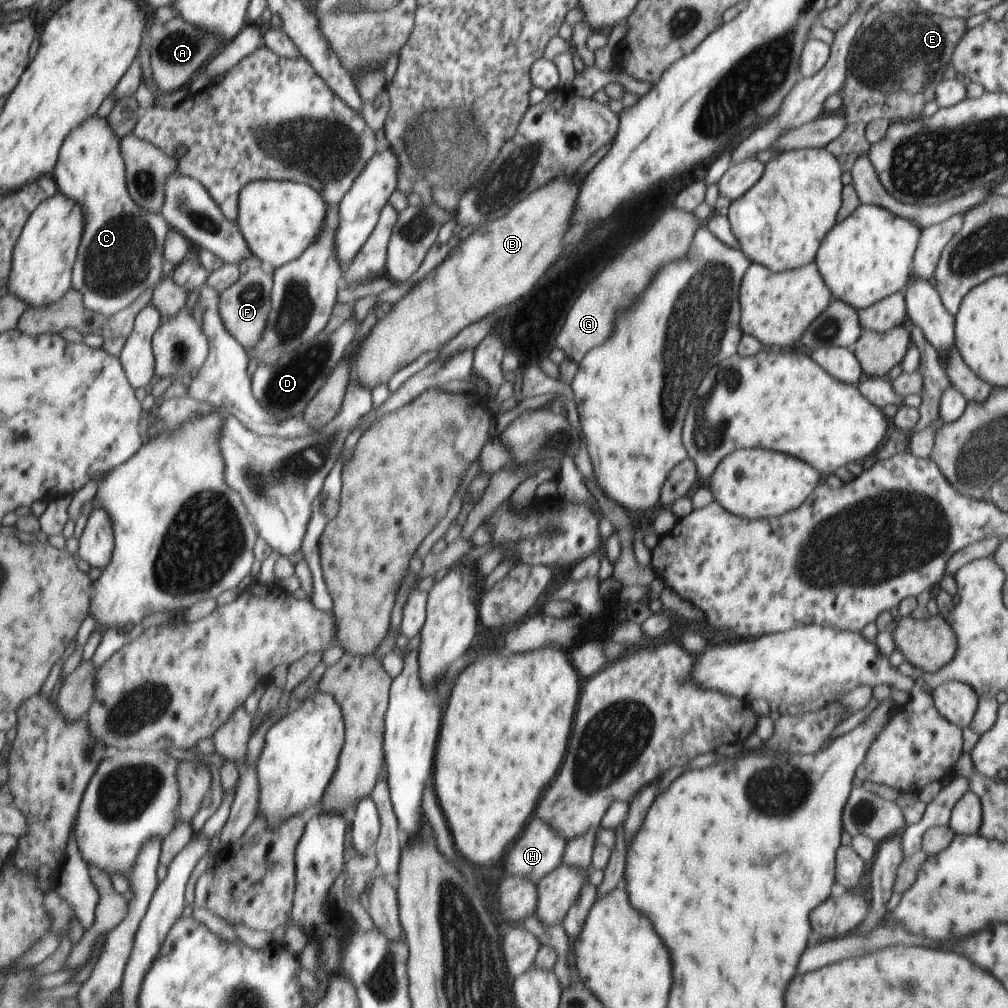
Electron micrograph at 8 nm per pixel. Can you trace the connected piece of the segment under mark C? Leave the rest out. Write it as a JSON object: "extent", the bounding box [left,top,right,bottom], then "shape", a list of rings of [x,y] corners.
{"extent":[53,115,170,315],"shape":[[[93,115],[87,122],[69,134],[60,150],[60,159],[54,168],[53,176],[58,184],[59,192],[84,206],[86,227],[82,240],[74,275],[73,287],[84,294],[86,307],[92,311],[107,315],[117,314],[131,306],[143,292],[143,284],[147,280],[147,264],[155,248],[164,248],[169,234],[170,224],[162,214],[156,215],[141,208],[131,196],[128,189],[128,176],[125,159],[121,148],[121,139],[111,126],[109,116]]]}

